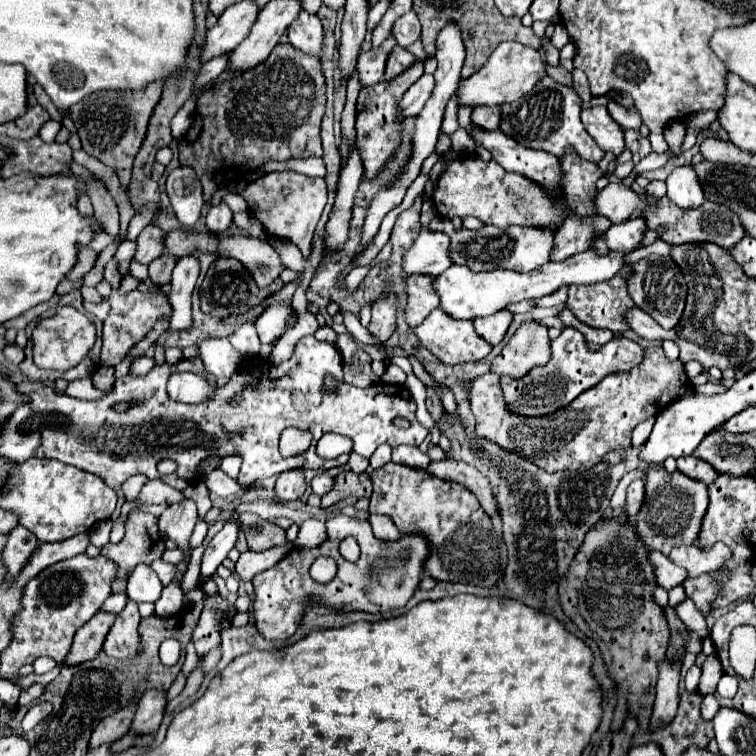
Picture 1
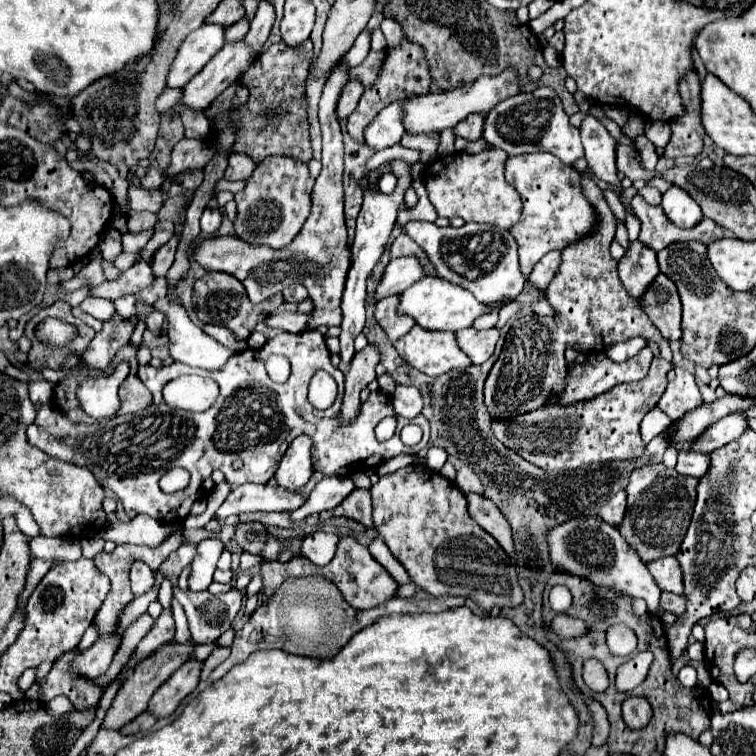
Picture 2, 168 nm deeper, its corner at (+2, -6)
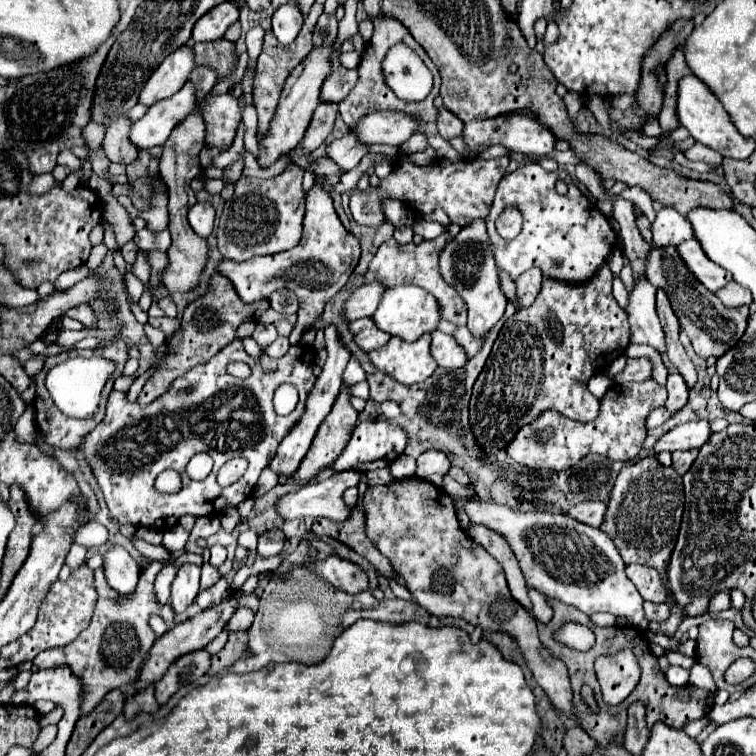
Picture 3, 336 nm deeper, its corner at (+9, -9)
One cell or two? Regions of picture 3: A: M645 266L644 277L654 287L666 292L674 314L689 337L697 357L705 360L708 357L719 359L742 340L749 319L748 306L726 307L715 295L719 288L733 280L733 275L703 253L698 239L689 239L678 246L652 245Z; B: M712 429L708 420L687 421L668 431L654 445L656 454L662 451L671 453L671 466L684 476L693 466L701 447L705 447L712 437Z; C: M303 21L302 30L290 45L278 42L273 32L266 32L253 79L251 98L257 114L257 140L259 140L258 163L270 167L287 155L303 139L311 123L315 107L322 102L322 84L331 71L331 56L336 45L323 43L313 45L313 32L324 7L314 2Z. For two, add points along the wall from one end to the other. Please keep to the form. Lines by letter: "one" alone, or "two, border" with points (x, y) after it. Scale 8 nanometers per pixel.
A: two, border (677, 246), (677, 252), (687, 268), (700, 282), (715, 293)
B: two, border (698, 450), (695, 448), (675, 450), (671, 454)
C: two, border (315, 46), (287, 75), (267, 131), (259, 140)

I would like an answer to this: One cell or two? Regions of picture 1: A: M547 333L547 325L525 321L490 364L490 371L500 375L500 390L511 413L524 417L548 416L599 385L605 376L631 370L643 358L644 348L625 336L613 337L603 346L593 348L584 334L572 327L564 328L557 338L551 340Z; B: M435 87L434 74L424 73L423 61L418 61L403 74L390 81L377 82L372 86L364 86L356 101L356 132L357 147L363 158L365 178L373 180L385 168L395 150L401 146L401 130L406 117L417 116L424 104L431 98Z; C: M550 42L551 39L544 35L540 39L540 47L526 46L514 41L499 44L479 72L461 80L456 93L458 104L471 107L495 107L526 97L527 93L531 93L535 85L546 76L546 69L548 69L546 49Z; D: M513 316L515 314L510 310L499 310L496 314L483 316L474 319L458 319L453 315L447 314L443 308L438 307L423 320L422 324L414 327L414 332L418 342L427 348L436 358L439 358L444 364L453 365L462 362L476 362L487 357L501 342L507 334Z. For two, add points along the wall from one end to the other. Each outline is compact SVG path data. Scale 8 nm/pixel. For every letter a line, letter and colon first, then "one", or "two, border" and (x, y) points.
A: two, border (550, 340), (549, 357), (545, 362), (532, 366), (520, 377), (500, 377)
B: two, border (423, 72), (406, 90), (399, 102), (401, 113), (405, 117)
C: one
D: two, border (474, 319), (474, 329), (493, 346)

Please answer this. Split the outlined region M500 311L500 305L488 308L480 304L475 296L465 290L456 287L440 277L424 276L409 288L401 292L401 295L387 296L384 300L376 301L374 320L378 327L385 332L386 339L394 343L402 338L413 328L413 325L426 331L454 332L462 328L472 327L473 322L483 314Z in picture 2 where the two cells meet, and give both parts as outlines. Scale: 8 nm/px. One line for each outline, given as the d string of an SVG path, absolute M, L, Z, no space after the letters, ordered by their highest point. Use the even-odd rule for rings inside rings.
M424 276L398 295L397 315L406 315L414 320L414 325L426 331L454 332L462 328L472 327L473 322L483 314L500 311L500 305L488 308L480 304L475 296L456 287L440 277Z
M398 295L387 296L384 300L376 301L374 309L374 320L392 343L405 336L414 325L414 320L409 316L397 315L397 305Z

